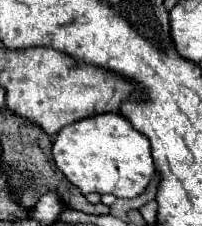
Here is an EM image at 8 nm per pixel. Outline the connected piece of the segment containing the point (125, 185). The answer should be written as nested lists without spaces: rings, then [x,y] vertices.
[[[119,113],[95,115],[63,127],[55,137],[53,157],[57,167],[83,195],[111,193],[121,199],[133,199],[141,195],[155,177],[149,139]]]

